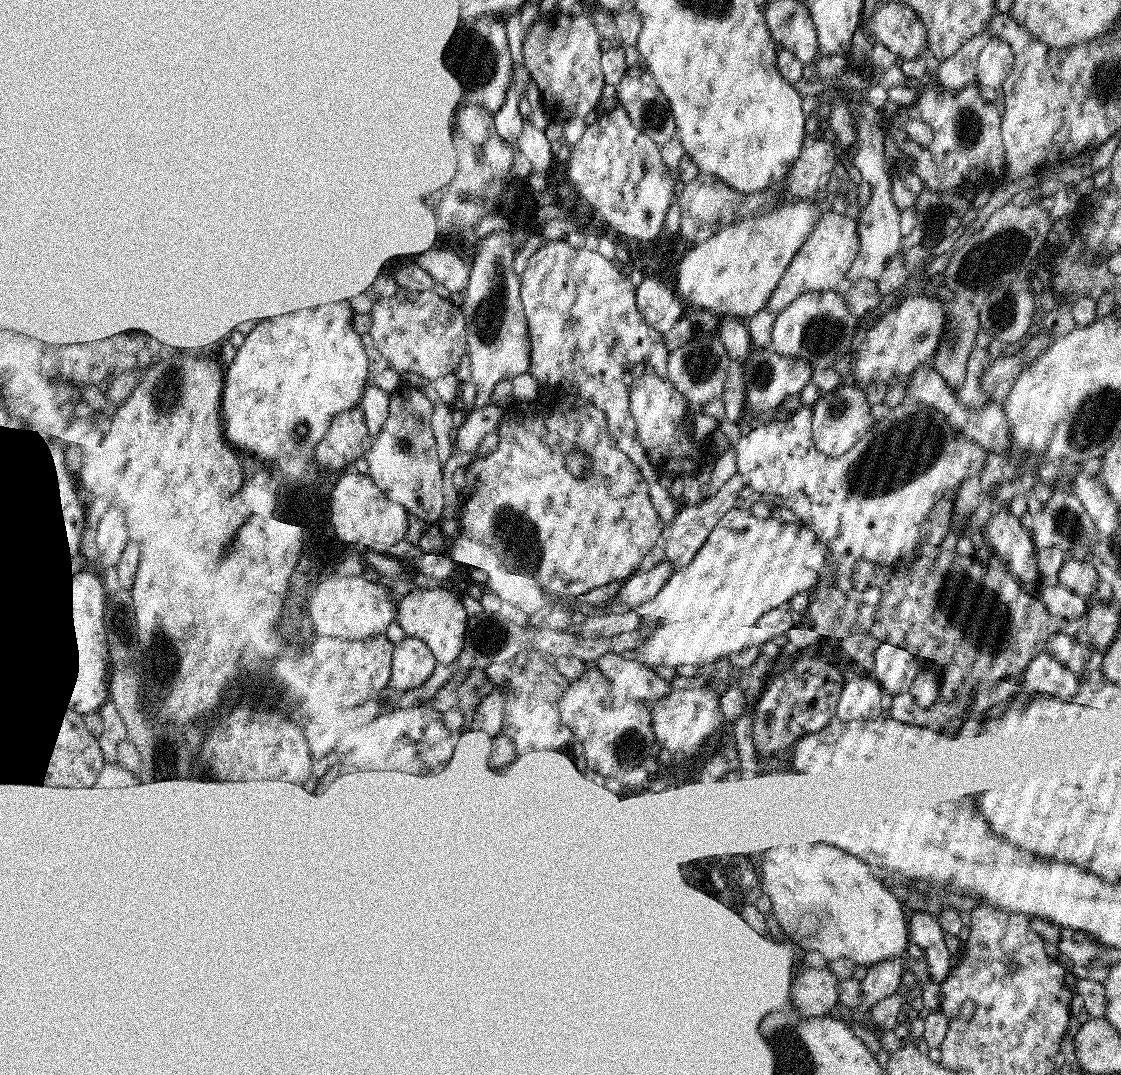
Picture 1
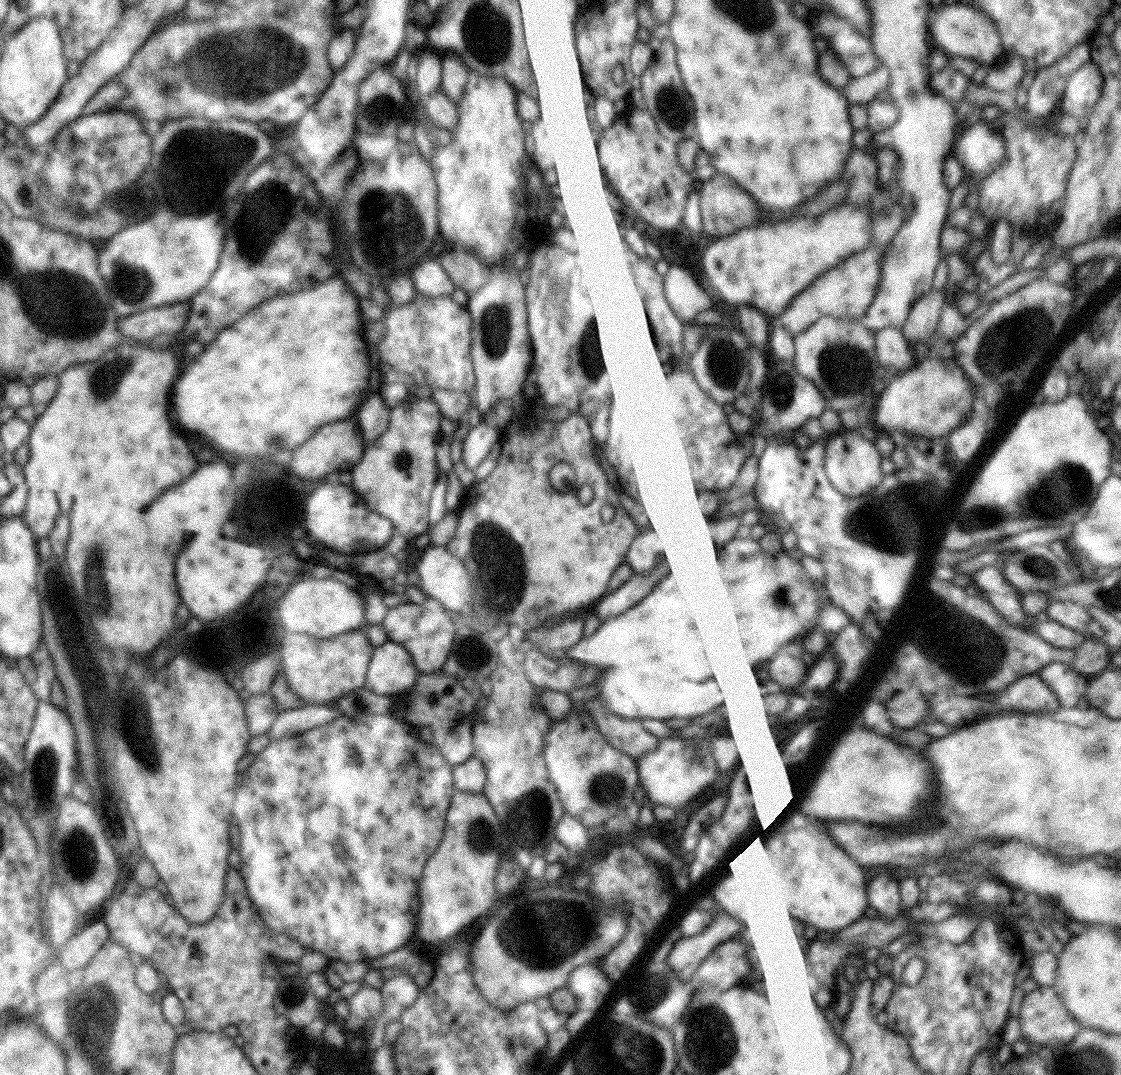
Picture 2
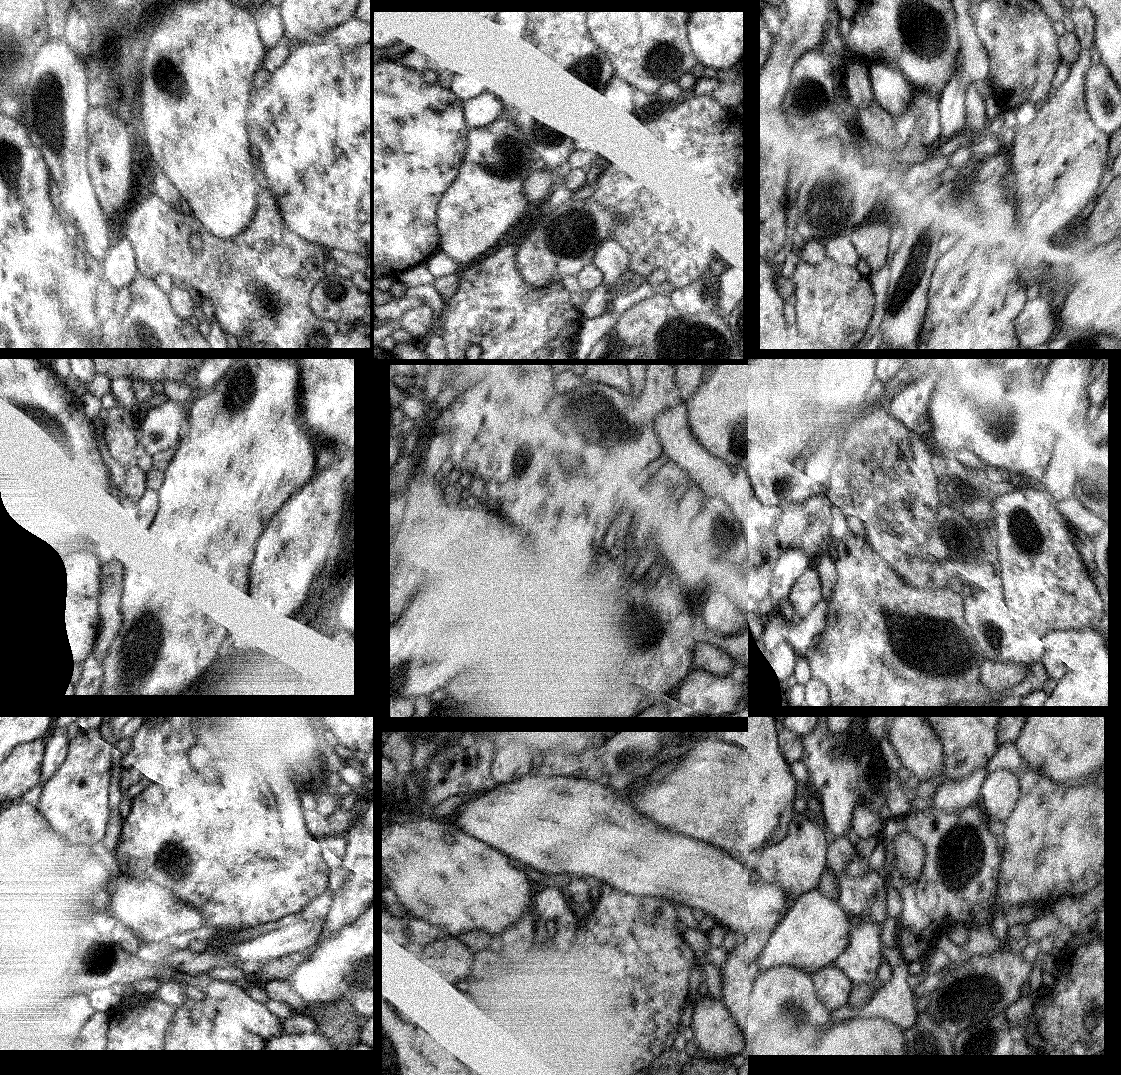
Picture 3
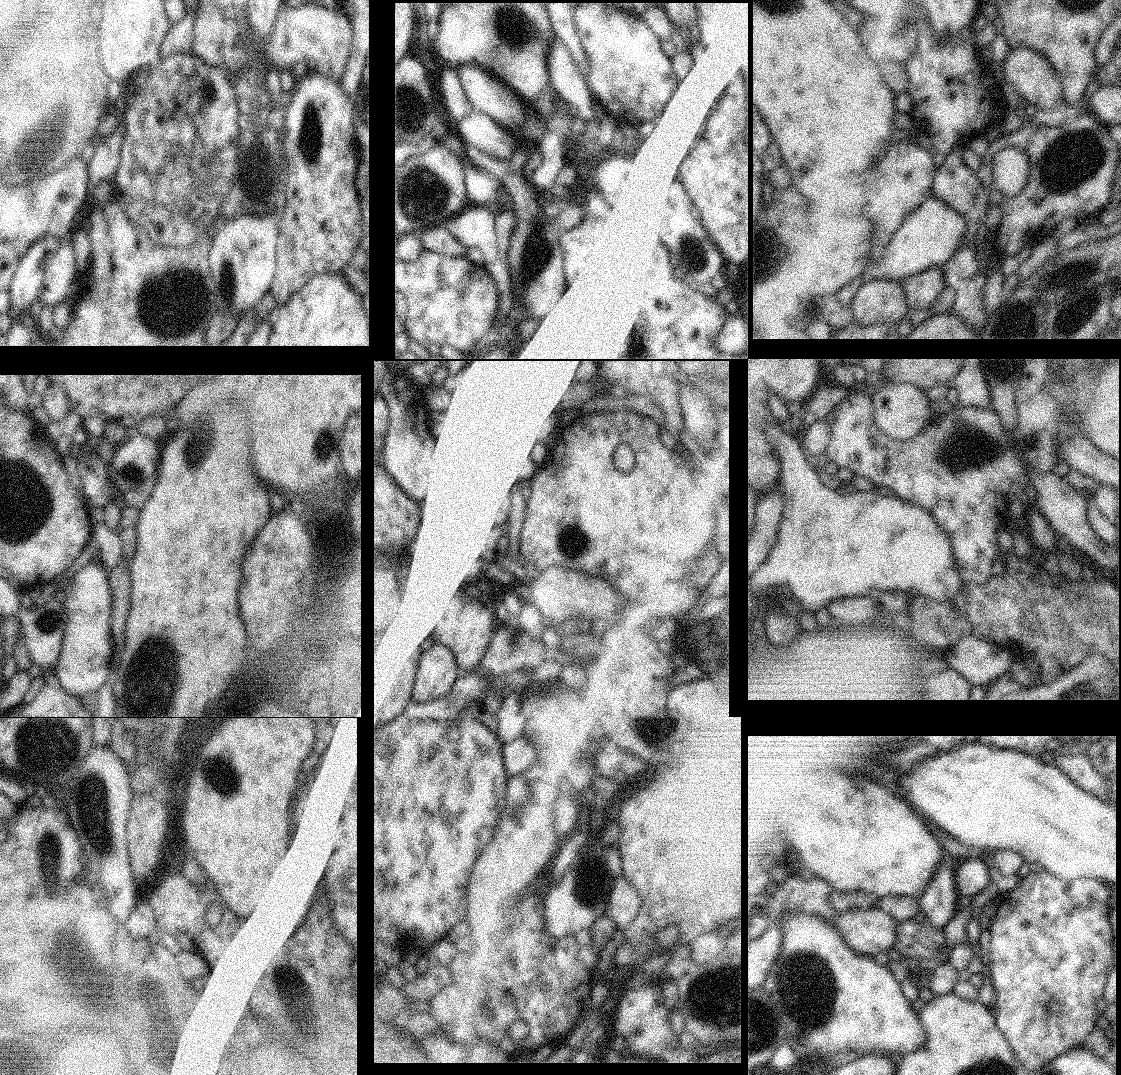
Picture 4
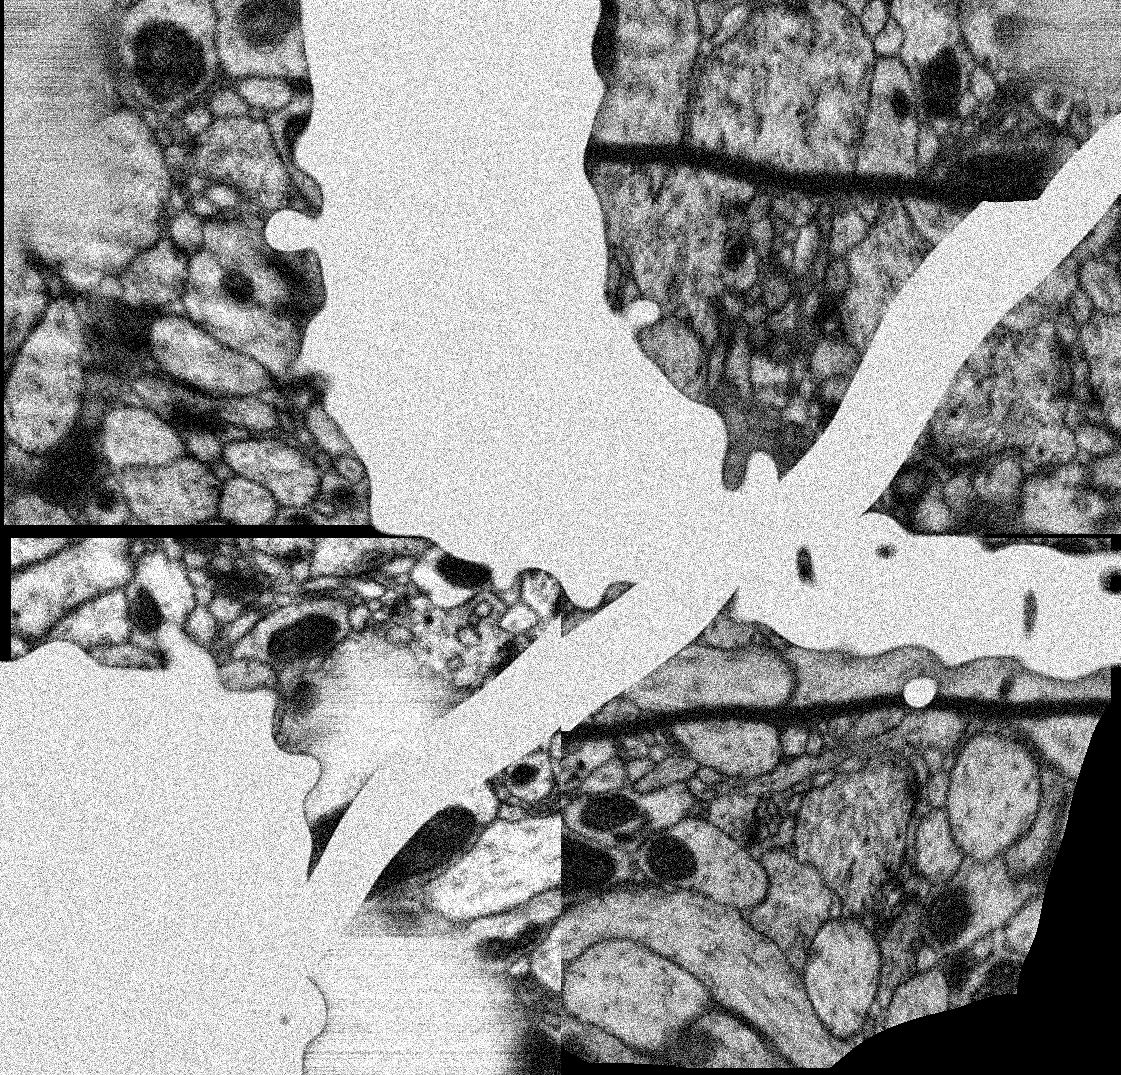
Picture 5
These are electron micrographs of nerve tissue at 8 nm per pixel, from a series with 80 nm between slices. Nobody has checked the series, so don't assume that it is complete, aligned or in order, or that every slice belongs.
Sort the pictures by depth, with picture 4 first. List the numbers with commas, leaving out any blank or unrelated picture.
4, 3, 1, 2, 5

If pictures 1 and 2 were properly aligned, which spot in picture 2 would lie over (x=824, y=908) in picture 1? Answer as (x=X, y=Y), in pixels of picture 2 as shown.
(x=779, y=863)

